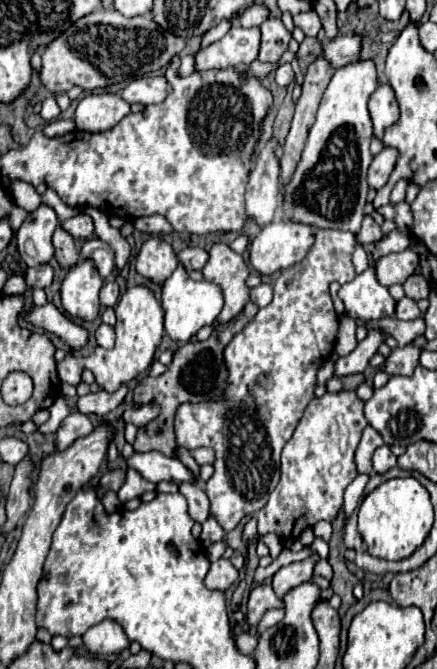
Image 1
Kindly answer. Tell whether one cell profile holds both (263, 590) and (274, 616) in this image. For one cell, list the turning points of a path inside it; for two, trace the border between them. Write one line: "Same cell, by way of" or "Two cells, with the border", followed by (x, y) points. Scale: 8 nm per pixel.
Two cells, with the border (257, 627), (259, 625), (259, 622), (261, 621), (261, 618), (263, 618), (263, 616), (269, 610), (284, 609)

